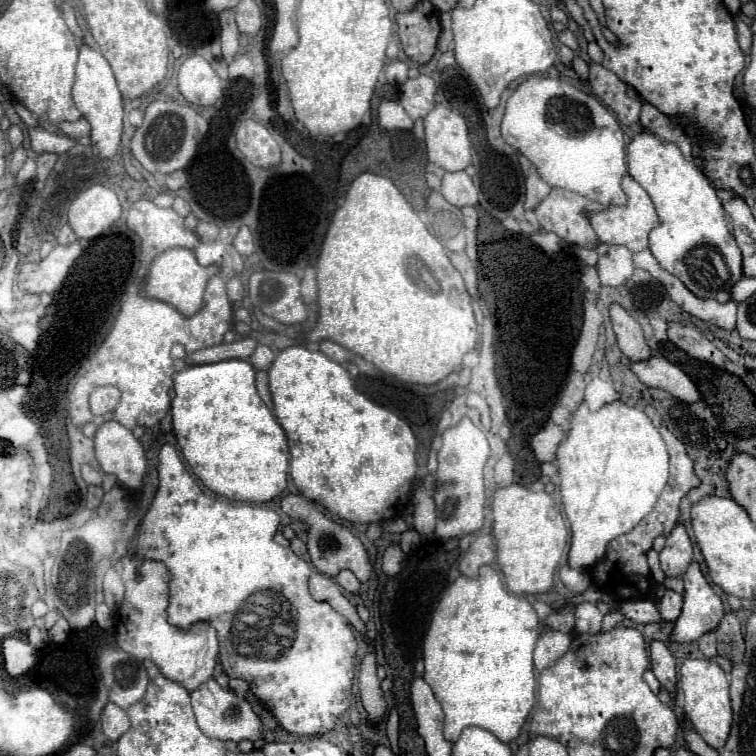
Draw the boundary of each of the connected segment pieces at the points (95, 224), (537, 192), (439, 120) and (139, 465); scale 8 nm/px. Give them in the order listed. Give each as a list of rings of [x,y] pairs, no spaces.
[[[92,185],[82,191],[68,209],[68,223],[78,239],[96,239],[108,231],[122,215],[118,195],[104,187]]]
[[[520,155],[520,165],[522,165],[522,173],[526,177],[526,203],[524,203],[524,207],[534,209],[550,193],[550,185],[538,177],[536,167],[532,167],[532,163],[522,155]]]
[[[436,105],[424,117],[428,159],[446,171],[460,171],[470,165],[470,137],[464,117],[444,105]]]
[[[106,421],[94,437],[96,459],[104,473],[112,473],[130,489],[140,491],[146,473],[146,455],[140,441],[118,421]]]

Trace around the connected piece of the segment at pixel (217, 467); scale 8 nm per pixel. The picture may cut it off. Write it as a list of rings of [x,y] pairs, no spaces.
[[[230,359],[212,365],[192,365],[174,377],[176,397],[172,399],[172,425],[178,448],[194,475],[214,493],[244,503],[268,503],[280,497],[288,485],[288,439],[272,411],[256,393],[254,367],[248,361]]]

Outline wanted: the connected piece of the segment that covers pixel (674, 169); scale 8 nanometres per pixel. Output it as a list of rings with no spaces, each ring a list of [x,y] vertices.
[[[642,131],[628,145],[628,175],[646,189],[660,217],[660,225],[650,233],[650,251],[656,261],[670,275],[676,275],[694,295],[702,299],[716,299],[720,303],[730,301],[730,287],[742,277],[742,255],[734,235],[728,231],[722,203],[704,173],[700,173],[700,169],[684,157],[676,143],[668,143],[650,131]]]

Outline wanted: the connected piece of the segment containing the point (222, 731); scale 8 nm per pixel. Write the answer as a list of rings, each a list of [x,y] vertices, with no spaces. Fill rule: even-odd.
[[[214,679],[204,681],[198,689],[194,689],[190,693],[192,697],[192,707],[194,707],[194,715],[198,721],[198,727],[204,735],[212,737],[212,739],[220,739],[220,741],[242,741],[242,739],[250,739],[256,749],[262,747],[262,729],[260,729],[260,719],[258,715],[252,711],[250,703],[246,703],[246,699],[238,697],[236,693],[220,687]]]

